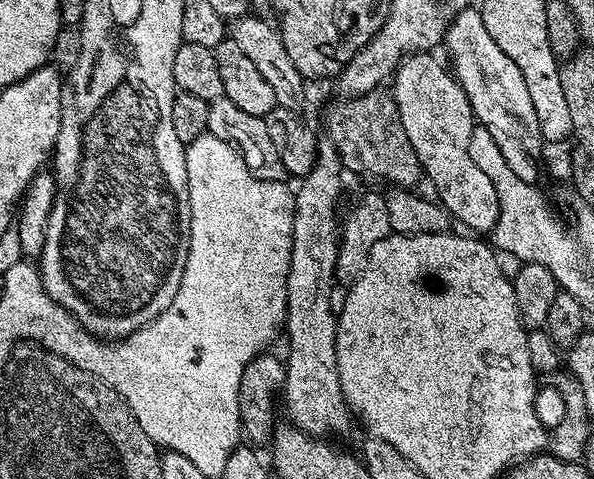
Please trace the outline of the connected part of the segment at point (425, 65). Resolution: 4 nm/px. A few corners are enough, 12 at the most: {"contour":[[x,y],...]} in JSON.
{"contour":[[408,54],[392,93],[433,193],[486,236],[496,188],[476,168],[476,119],[453,73]]}

